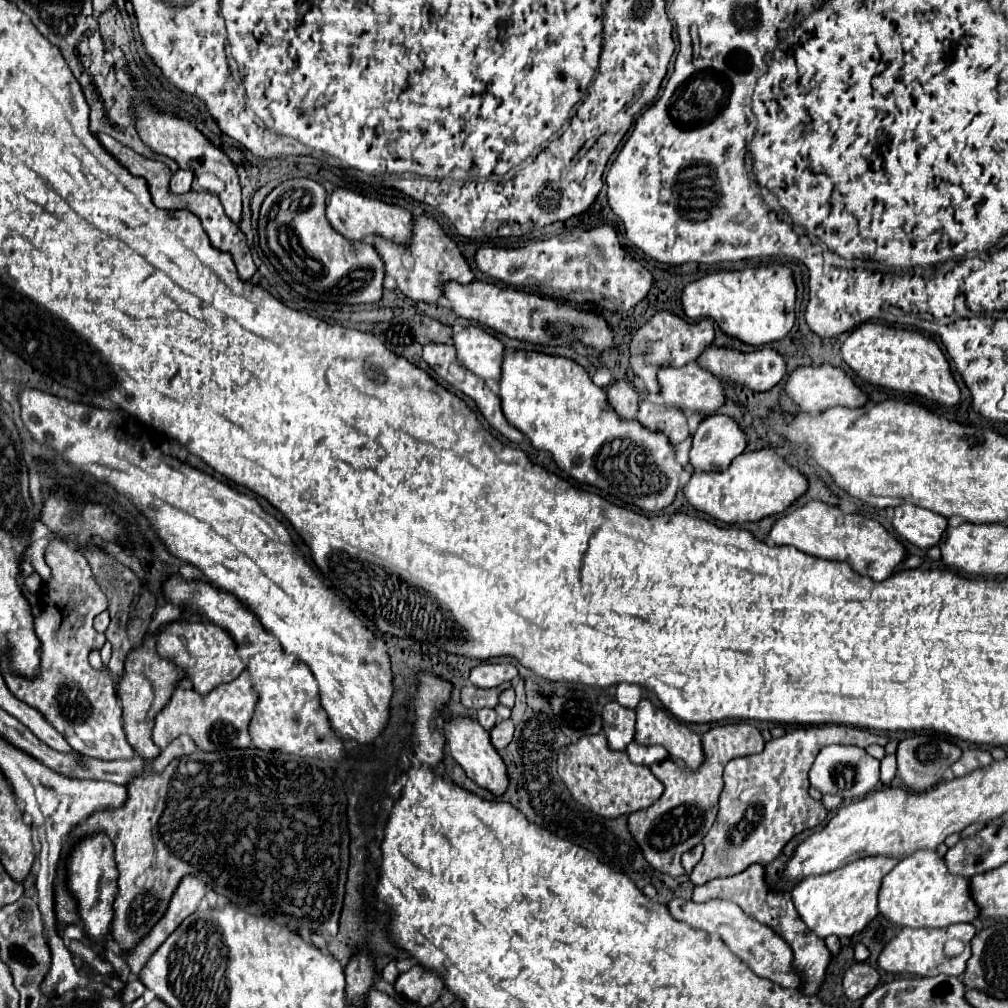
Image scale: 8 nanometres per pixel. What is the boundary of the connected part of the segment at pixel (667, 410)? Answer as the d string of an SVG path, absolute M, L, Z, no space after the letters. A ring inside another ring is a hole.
M644 400L640 404L640 410L638 410L636 418L648 430L664 432L674 446L684 442L690 436L690 430L688 430L688 424L686 424L686 416L684 416L682 410Z

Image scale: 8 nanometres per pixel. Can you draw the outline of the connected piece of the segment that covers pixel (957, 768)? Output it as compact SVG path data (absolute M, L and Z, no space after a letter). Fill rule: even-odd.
M968 748L962 758L958 762L952 764L952 772L954 776L964 776L980 766L988 766L988 762L992 762L992 756L988 750L974 750L974 748Z

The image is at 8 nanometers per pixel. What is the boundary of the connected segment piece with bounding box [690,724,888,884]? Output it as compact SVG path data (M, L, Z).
M798 726L780 738L766 742L760 754L730 760L724 768L724 790L720 794L720 810L714 826L704 836L704 856L690 874L694 884L704 884L720 876L734 876L750 864L772 862L788 840L806 828L814 828L826 820L828 810L808 794L808 770L822 746L828 744L856 744L866 748L870 744L886 746L888 738L870 730L856 730L852 726Z

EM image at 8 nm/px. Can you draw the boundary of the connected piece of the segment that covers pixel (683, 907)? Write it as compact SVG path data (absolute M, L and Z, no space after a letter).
M676 898L668 904L668 910L676 920L686 922L692 928L706 930L710 934L718 934L728 944L728 948L738 958L742 958L752 968L752 972L756 972L758 976L762 976L766 980L772 980L772 982L776 982L784 988L800 988L802 976L792 966L794 956L792 956L792 948L788 946L788 942L782 940L782 936L778 936L776 932L772 932L770 926L760 924L758 920L744 914L740 910L740 906L736 906L732 902L726 902L726 900L710 900L706 904L696 904L692 900Z

